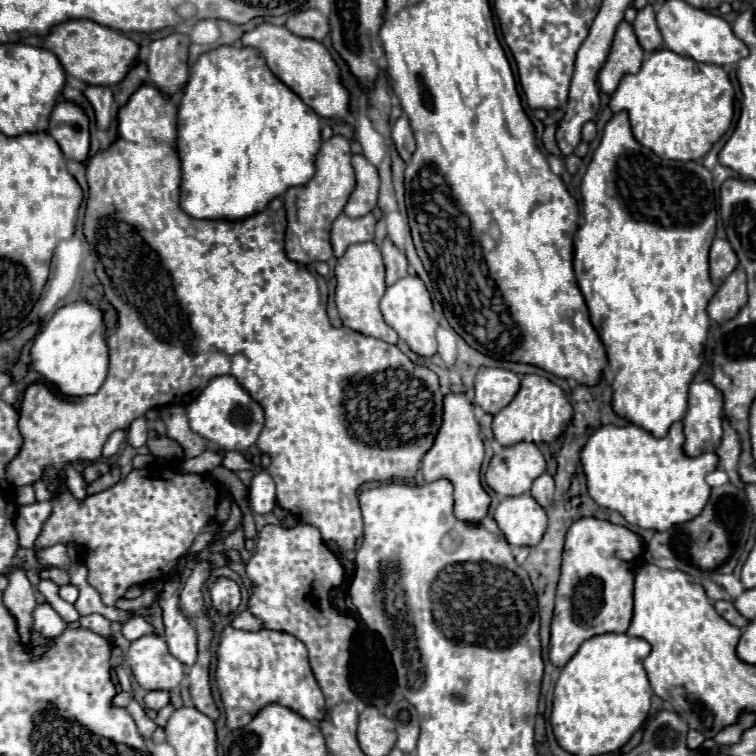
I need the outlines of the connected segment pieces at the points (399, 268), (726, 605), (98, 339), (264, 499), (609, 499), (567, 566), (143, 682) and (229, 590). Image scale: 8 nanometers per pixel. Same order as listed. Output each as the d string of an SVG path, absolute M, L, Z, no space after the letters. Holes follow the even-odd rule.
M390 238L382 240L382 256L386 264L386 284L394 284L400 276L408 274L408 260L406 254L392 244Z
M720 600L720 602L714 604L714 608L716 608L716 612L718 612L724 620L728 620L730 624L734 624L734 626L738 626L738 628L746 628L746 626L748 626L748 620L734 608L732 602Z
M88 300L70 302L54 312L50 322L34 338L32 368L44 374L66 396L96 394L108 374L108 344L104 340L102 310Z
M262 470L252 478L250 484L250 506L256 514L270 514L276 506L276 486L272 476Z
M682 422L672 424L670 432L664 438L654 438L652 434L632 424L626 424L626 426L608 424L596 430L588 438L588 444L584 446L584 452L582 452L582 464L584 464L584 474L588 480L590 496L600 506L620 512L630 524L640 526L640 528L662 532L676 524L690 522L702 512L702 508L706 506L710 498L710 486L706 482L706 476L718 468L718 454L706 452L702 456L690 458L684 454L682 446L684 446Z
M580 518L570 526L552 620L550 662L554 666L564 666L576 654L580 644L596 634L628 630L634 614L634 564L642 554L642 538L626 526L598 518ZM618 550L624 552L624 560L618 558Z
M148 634L130 644L126 662L144 690L172 690L184 678L184 666L168 652L168 644Z
M220 576L210 586L210 598L214 610L222 616L228 616L228 598L240 598L240 586L234 580Z

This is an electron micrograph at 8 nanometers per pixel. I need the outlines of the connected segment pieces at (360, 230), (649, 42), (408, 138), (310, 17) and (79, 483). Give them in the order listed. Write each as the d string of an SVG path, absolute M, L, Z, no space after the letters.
M340 214L334 220L332 232L330 232L330 242L332 242L334 256L336 258L344 256L346 248L354 242L372 240L374 238L374 224L376 224L374 214L366 214L362 218L348 218L346 214Z
M650 4L638 12L632 26L634 26L634 34L636 34L644 52L654 52L662 46L662 36L656 26L656 14Z
M402 114L396 124L392 126L392 142L398 150L398 154L402 156L404 162L410 160L410 156L414 154L416 146L414 146L414 136L412 136L412 128L408 124L408 118Z
M304 10L292 14L286 22L286 28L300 38L312 38L318 42L324 40L326 34L330 32L330 24L326 16L322 16L318 10Z
M70 466L66 468L66 478L68 478L68 488L70 488L72 496L82 502L86 498L86 482L84 482L84 478Z

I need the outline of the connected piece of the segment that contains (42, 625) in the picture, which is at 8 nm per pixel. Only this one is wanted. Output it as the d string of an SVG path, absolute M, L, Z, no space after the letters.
M48 602L36 604L36 608L34 608L34 612L32 612L32 618L34 618L32 628L38 630L40 634L44 634L46 638L56 638L56 636L60 636L60 632L64 632L64 628L68 626L68 624L60 618L60 614L58 614Z

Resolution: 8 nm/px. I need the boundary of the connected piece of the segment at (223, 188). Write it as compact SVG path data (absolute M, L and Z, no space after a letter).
M218 46L214 50L204 52L196 64L190 68L190 78L188 84L184 88L184 96L182 102L178 106L178 138L176 138L176 152L180 156L180 168L182 168L182 182L180 182L180 208L196 218L196 220L244 220L256 212L262 212L266 208L266 204L270 200L274 200L276 196L284 194L288 188L292 186L300 186L306 184L312 176L314 176L314 158L316 152L322 144L320 138L320 122L318 122L318 114L312 112L312 108L308 108L298 94L294 94L282 80L278 80L270 68L266 66L264 58L260 56L260 52L256 48L236 48L236 46Z

